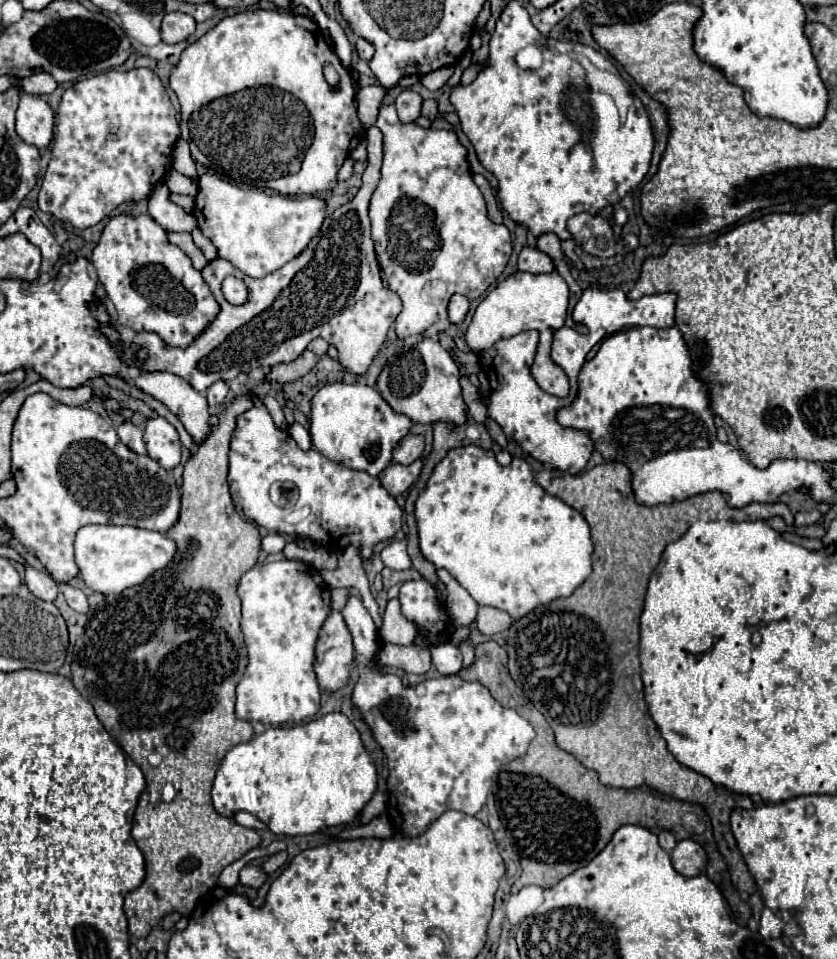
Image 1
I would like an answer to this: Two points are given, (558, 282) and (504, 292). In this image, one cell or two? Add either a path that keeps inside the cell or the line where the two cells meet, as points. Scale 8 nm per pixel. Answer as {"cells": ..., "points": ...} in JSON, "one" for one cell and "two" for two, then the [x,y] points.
{"cells":"one","points":[[533,295]]}

